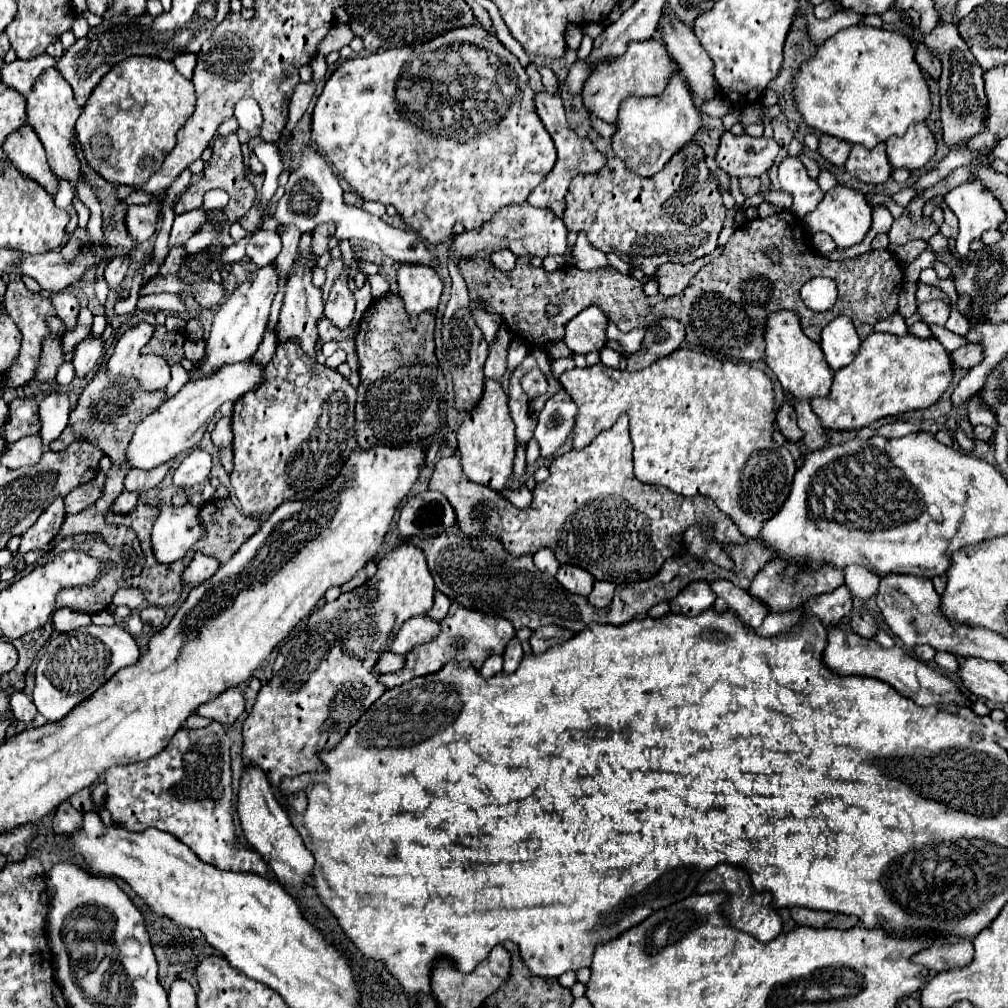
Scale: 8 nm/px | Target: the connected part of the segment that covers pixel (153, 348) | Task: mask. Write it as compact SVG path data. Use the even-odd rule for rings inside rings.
M158 324L152 340L142 348L142 354L154 354L164 358L170 366L184 358L184 342L188 340L186 332L170 332L166 326Z

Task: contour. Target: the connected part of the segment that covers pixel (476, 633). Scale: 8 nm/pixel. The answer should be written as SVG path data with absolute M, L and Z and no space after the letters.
M452 604L448 616L440 622L442 624L442 632L438 638L434 638L432 642L424 644L424 646L416 646L416 650L410 650L406 654L406 666L398 672L390 672L380 676L380 682L384 682L386 688L394 688L400 686L416 676L426 676L432 672L438 672L444 662L448 660L470 660L476 668L480 668L484 664L484 660L492 654L504 654L504 648L508 644L508 640L514 638L516 630L512 626L512 622L508 622L506 618L500 616L488 616L476 610L468 610L460 604Z

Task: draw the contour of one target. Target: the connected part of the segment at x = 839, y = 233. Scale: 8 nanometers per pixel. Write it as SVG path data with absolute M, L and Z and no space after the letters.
M836 184L832 190L828 190L824 194L824 202L820 202L818 208L812 214L808 214L808 218L804 218L804 222L812 232L820 232L820 230L828 232L834 238L834 242L838 244L838 248L850 248L856 242L860 242L866 236L866 232L870 230L872 208L866 202L864 194Z

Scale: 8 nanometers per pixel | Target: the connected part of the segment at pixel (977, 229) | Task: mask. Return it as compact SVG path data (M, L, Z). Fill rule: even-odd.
M974 180L950 190L944 202L960 224L956 238L956 250L960 258L966 258L972 240L978 240L982 232L998 228L1006 220L1006 212L1000 202L996 202L996 198L992 198L992 194L988 194L988 190L984 190L984 186Z

